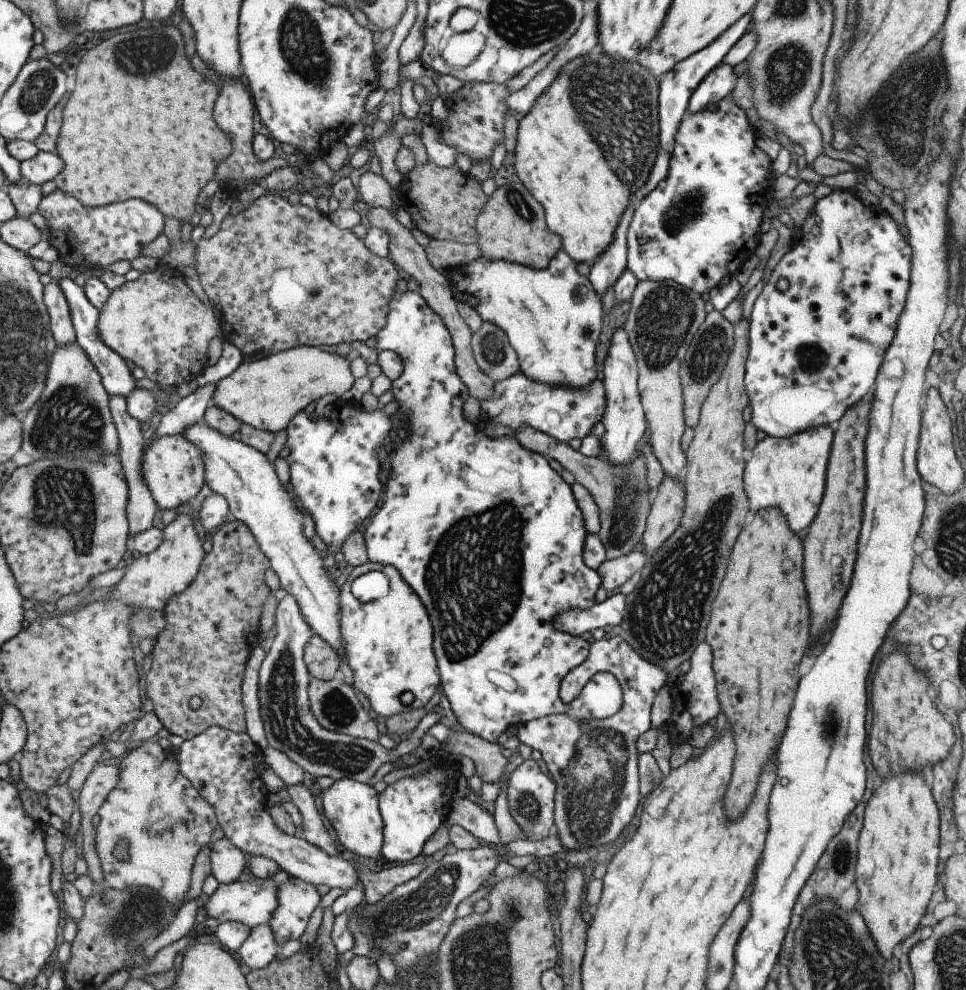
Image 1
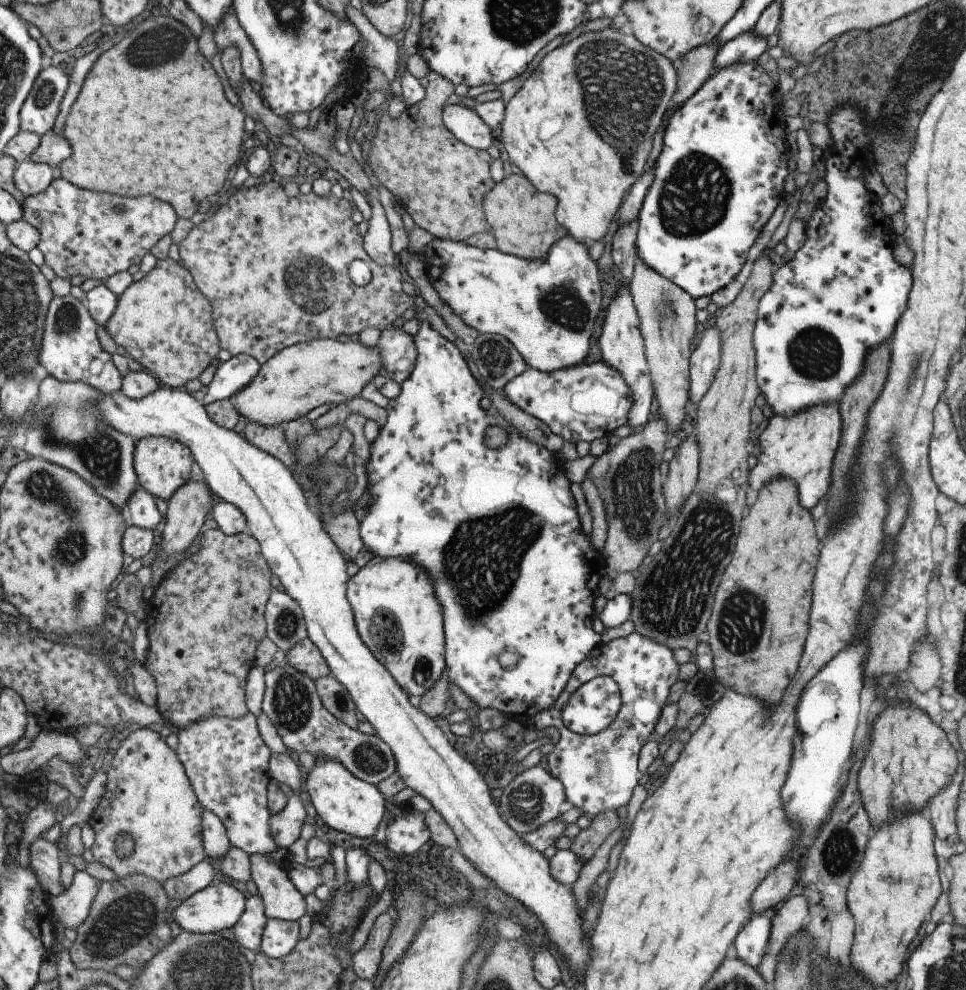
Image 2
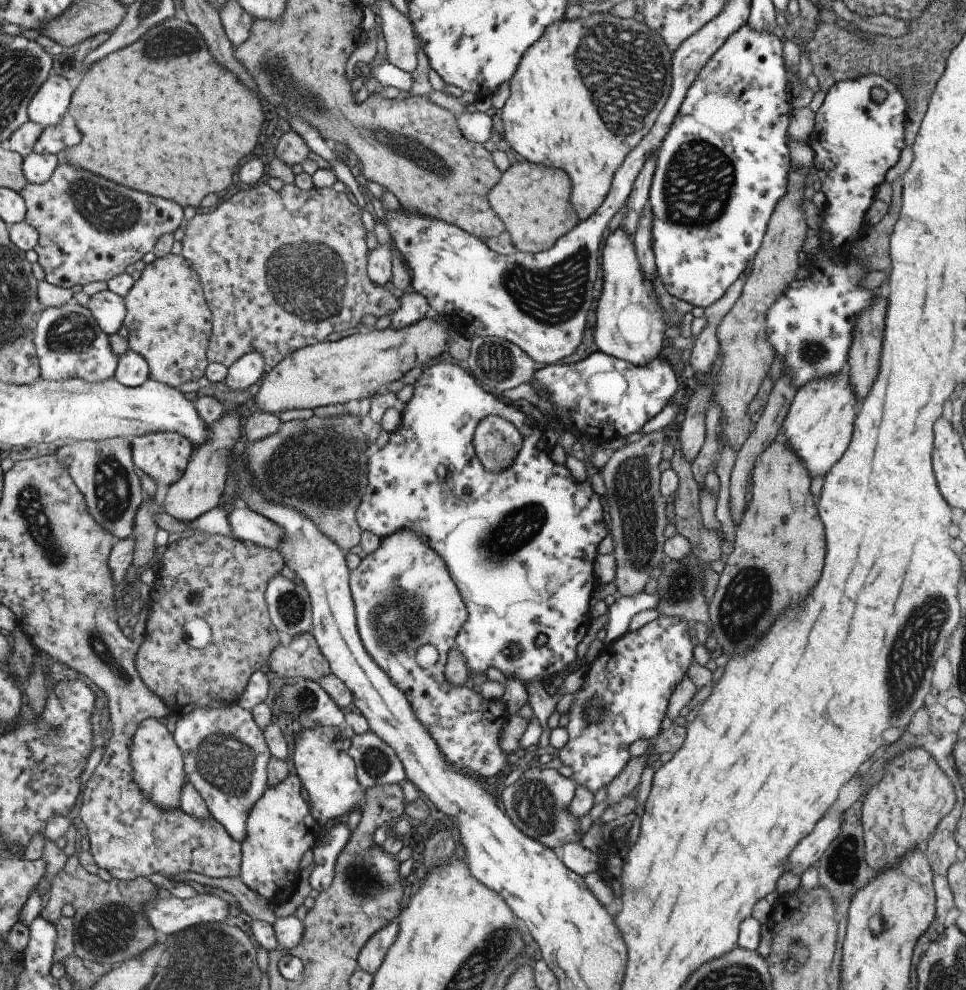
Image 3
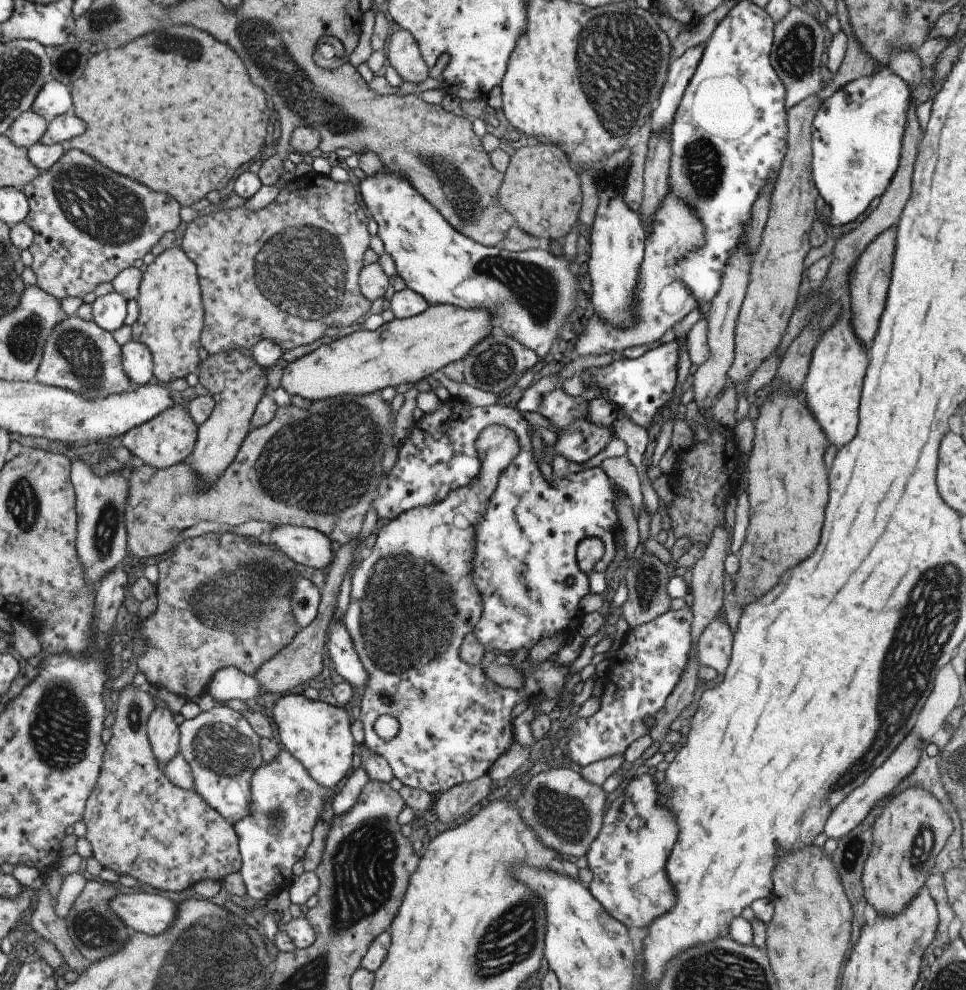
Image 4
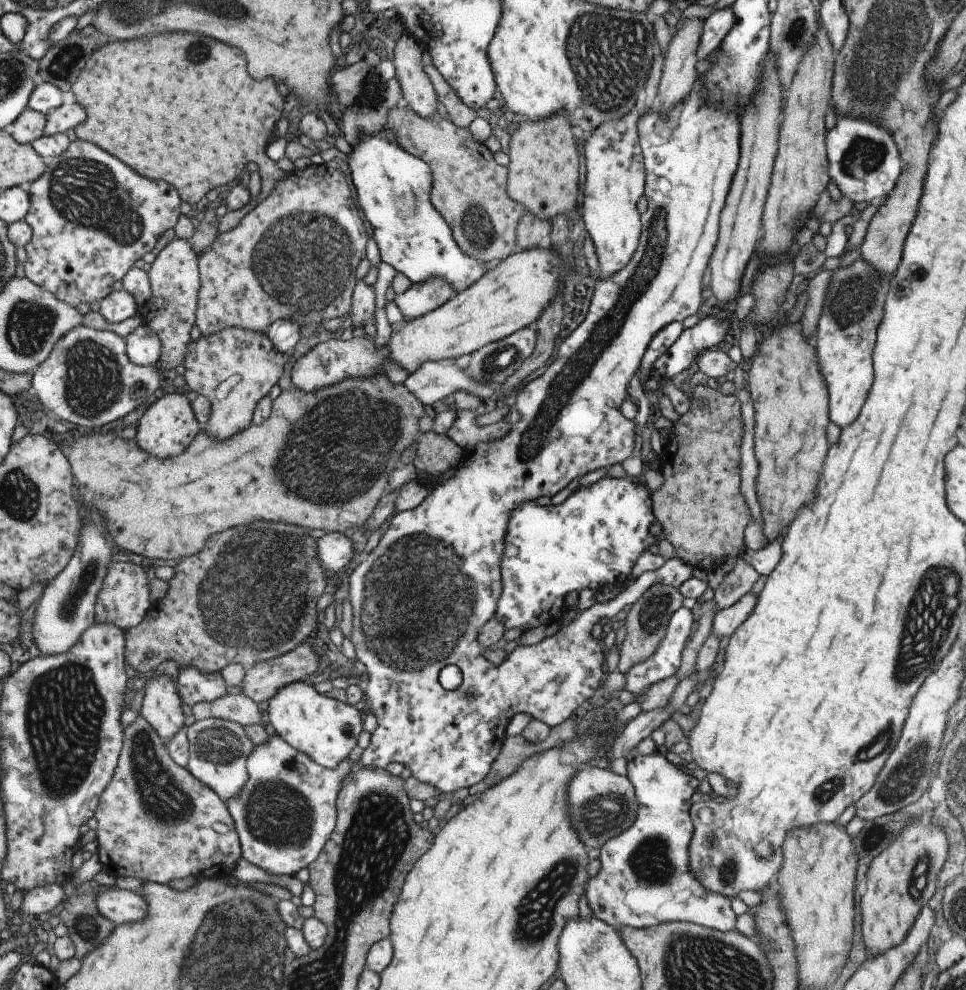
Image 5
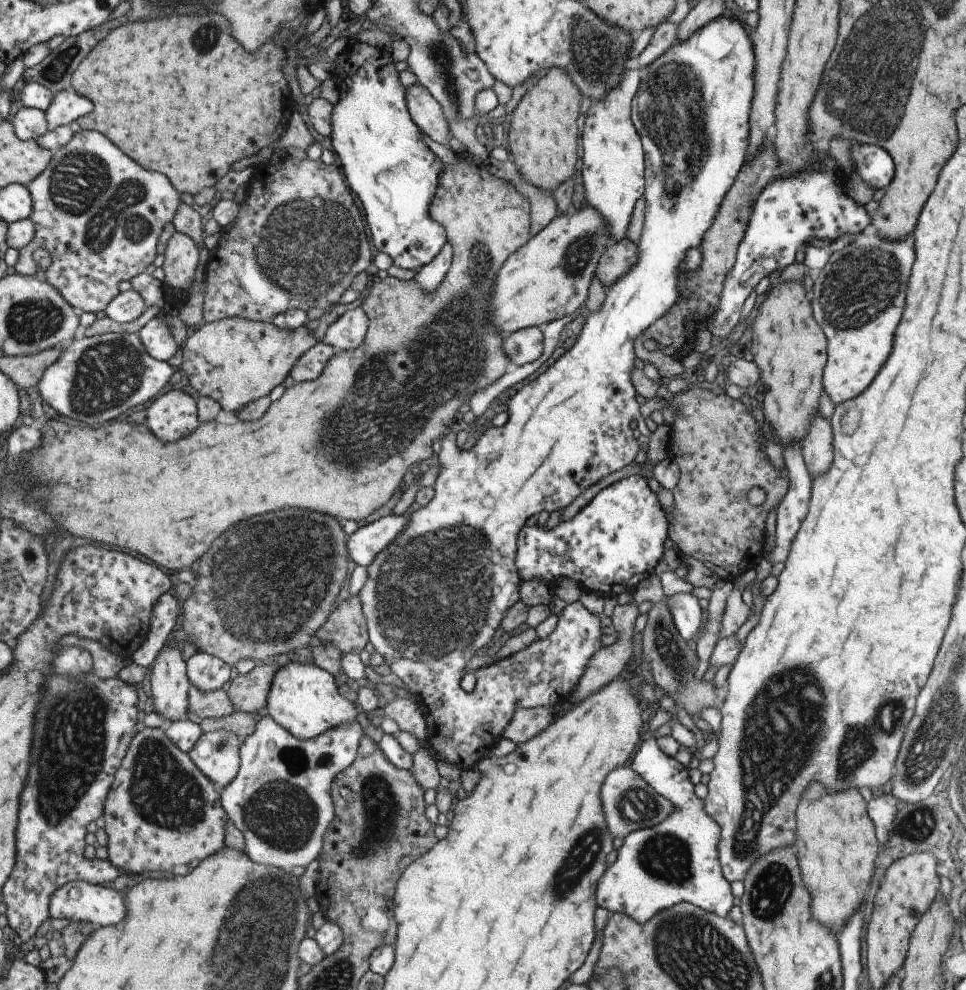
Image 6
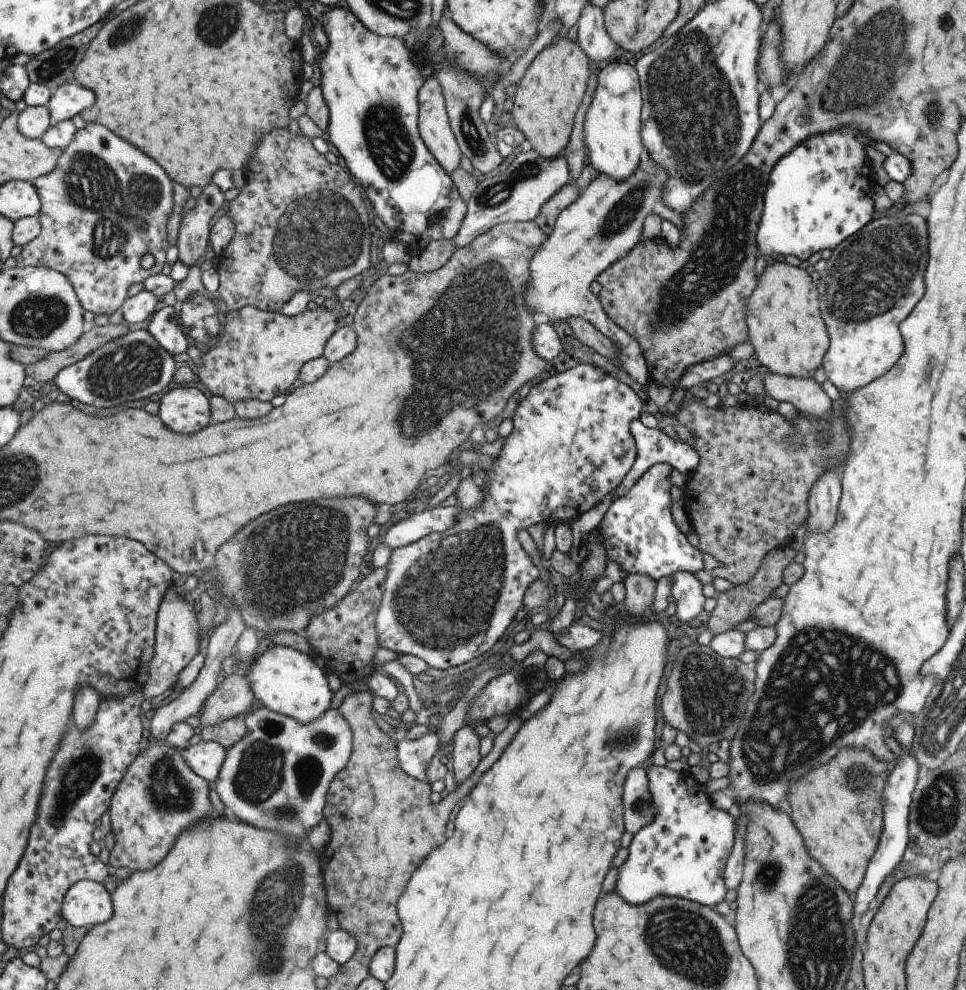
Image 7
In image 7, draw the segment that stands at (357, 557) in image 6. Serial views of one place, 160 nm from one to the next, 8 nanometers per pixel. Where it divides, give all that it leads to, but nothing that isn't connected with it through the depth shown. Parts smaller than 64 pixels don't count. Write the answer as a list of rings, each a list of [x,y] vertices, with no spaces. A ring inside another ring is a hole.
[[[456,504],[454,507],[443,508],[438,506],[411,514],[384,530],[384,534],[379,535],[380,540],[374,540],[371,547],[381,545],[391,549],[399,549],[414,543],[428,533],[442,532],[451,524],[455,524],[461,510]]]

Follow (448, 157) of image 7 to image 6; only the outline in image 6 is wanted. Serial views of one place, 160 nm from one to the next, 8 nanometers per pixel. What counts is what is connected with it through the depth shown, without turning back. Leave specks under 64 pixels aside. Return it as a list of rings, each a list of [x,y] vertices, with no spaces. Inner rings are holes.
[[[415,82],[405,87],[403,94],[405,106],[409,111],[411,120],[417,125],[420,132],[427,138],[445,144],[447,147],[451,134],[448,122],[443,116],[442,109],[435,98],[423,87],[423,84]]]

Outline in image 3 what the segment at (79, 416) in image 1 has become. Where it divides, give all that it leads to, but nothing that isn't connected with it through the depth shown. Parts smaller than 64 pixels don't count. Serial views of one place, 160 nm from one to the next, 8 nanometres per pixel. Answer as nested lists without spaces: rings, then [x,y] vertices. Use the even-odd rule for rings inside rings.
[[[117,437],[102,441],[73,441],[59,444],[53,456],[66,464],[71,480],[82,494],[87,512],[95,524],[112,535],[115,541],[131,536],[133,517],[145,493],[140,487],[139,473],[132,461],[129,440]]]

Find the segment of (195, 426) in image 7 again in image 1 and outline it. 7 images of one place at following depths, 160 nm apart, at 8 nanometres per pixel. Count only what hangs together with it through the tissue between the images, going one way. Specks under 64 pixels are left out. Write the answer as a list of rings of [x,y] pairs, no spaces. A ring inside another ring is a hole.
[[[181,435],[153,437],[142,454],[142,479],[159,509],[177,508],[183,501],[193,499],[203,486],[204,469],[202,456],[195,445]]]

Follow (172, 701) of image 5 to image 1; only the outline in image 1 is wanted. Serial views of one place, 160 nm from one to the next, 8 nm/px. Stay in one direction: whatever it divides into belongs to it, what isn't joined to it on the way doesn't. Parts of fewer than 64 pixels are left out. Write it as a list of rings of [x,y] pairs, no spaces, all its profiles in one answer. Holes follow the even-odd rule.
[[[155,739],[141,741],[125,754],[118,755],[115,762],[118,766],[117,782],[96,812],[99,821],[95,828],[94,851],[102,878],[114,889],[123,890],[132,886],[152,888],[158,895],[165,897],[177,912],[189,886],[194,858],[203,846],[209,845],[209,836],[218,827],[214,810],[179,772],[176,760],[161,749]],[[119,838],[124,838],[129,844],[127,860],[123,862],[113,859],[111,853]]]

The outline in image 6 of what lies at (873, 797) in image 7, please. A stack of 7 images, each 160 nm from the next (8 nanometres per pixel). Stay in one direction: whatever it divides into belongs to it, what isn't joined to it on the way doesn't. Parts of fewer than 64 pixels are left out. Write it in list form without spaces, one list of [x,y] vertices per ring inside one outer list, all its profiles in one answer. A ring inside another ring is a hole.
[[[809,784],[797,804],[795,820],[797,826],[793,848],[801,868],[801,880],[811,895],[812,917],[837,935],[846,918],[857,907],[861,907],[879,854],[879,842],[874,833],[874,824],[866,811],[866,802],[857,787],[827,792],[821,784]]]

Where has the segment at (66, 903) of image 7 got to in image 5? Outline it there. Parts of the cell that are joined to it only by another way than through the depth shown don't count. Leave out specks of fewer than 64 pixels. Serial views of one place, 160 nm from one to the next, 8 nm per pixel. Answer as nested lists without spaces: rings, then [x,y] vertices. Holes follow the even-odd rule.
[[[60,883],[43,884],[23,892],[21,905],[17,911],[20,914],[39,915],[60,909],[63,904],[63,886]],[[115,886],[98,888],[95,908],[101,916],[111,920],[113,924],[121,922],[137,922],[145,916],[145,902],[135,892],[118,889]]]

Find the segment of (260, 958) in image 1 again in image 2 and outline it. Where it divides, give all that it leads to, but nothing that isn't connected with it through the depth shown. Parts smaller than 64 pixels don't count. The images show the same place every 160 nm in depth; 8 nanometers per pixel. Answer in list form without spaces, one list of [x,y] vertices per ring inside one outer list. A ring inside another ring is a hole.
[[[266,919],[258,950],[271,959],[285,956],[299,940],[299,923]]]

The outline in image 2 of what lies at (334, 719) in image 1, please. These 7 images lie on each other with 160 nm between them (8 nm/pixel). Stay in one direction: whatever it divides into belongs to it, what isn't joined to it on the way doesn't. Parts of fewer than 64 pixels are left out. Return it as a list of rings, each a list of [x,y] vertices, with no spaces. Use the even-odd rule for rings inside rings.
[[[331,674],[314,681],[321,704],[349,728],[356,729],[355,708],[347,691]]]

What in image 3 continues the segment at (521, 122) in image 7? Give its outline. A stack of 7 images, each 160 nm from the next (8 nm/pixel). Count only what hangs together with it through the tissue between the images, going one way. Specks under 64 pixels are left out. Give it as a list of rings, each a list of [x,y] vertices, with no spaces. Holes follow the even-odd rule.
[[[529,161],[515,162],[500,173],[497,184],[489,189],[487,200],[508,232],[515,251],[547,250],[579,222],[569,200],[571,185],[568,176],[558,168],[541,167]]]

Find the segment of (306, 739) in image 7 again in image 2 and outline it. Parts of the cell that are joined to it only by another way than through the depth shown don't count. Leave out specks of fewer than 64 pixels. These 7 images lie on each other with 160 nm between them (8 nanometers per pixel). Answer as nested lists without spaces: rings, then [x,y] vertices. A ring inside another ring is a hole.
[[[278,783],[279,789],[286,796],[283,808],[275,814],[270,814],[268,826],[278,848],[286,848],[299,837],[303,819],[306,816],[301,799],[287,784]],[[257,853],[248,855],[248,859],[250,880],[262,900],[266,918],[297,921],[305,913],[305,902],[288,877],[287,864],[283,860],[273,863]]]

